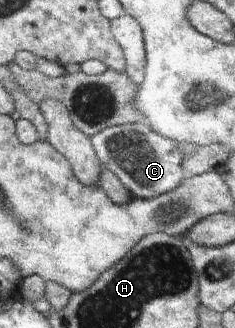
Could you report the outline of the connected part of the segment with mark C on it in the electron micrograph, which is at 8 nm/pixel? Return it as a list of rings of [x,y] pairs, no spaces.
[[[129,123],[106,128],[90,137],[103,167],[111,169],[133,197],[152,199],[168,193],[183,182],[183,153],[176,140],[161,136],[149,125]]]

